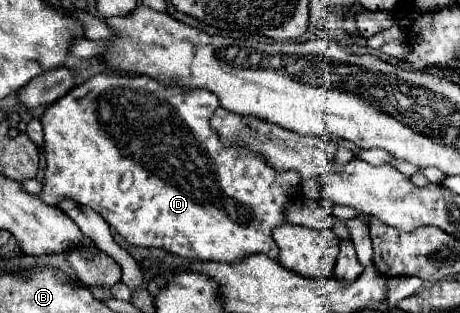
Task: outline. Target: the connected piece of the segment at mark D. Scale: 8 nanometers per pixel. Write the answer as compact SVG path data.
M107 73L107 75L95 75L91 81L77 85L69 93L47 107L47 111L41 117L41 125L45 131L45 159L47 159L47 171L45 171L45 187L43 193L39 193L41 201L47 205L57 205L65 197L73 197L75 201L89 205L95 213L99 213L111 227L119 231L119 235L139 247L159 247L167 253L189 257L189 259L203 259L203 261L239 261L241 257L247 257L251 253L263 253L269 259L277 259L279 247L275 245L271 237L271 229L287 223L285 211L293 198L289 193L301 185L301 177L297 173L277 173L271 165L267 165L265 157L261 153L251 151L247 147L235 147L221 143L221 137L209 127L209 119L213 111L219 107L217 95L209 93L207 89L173 89L171 85L157 83L155 77L145 75L121 75L121 73Z

